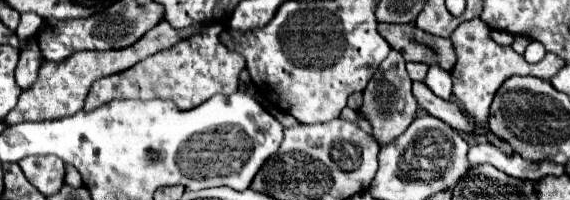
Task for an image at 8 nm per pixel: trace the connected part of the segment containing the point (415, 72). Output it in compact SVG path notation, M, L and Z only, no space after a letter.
M391 51L387 55L387 59L379 65L375 77L365 87L365 91L363 91L363 105L361 105L359 113L371 123L373 137L375 137L375 141L381 147L389 145L389 141L395 141L395 137L399 137L411 125L411 121L417 119L419 105L411 97L411 80L422 82L425 79L428 68L429 66L424 63L408 62L406 64L407 71L405 71L403 55L399 51Z

